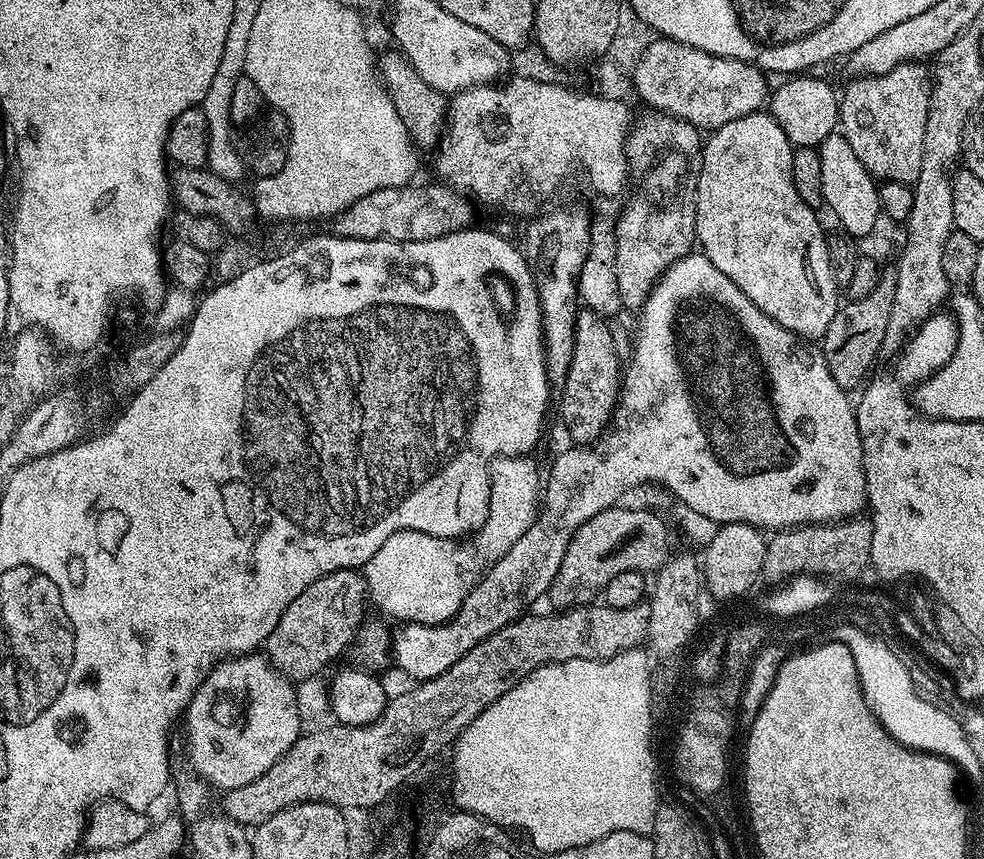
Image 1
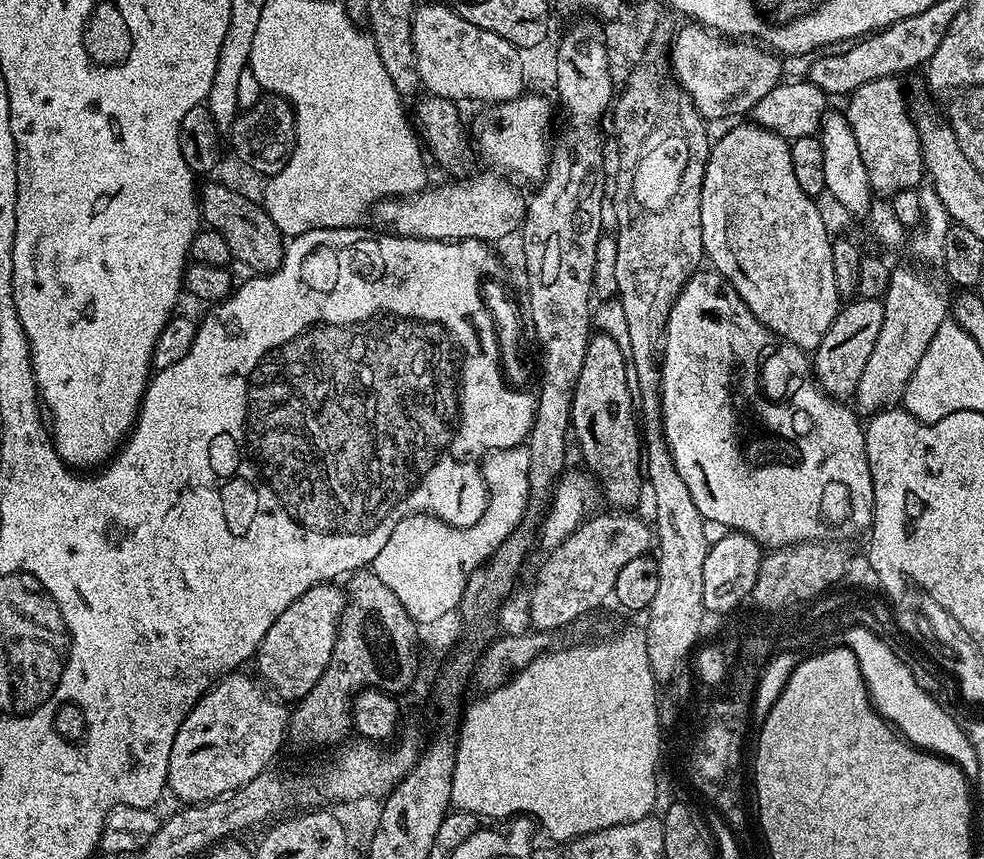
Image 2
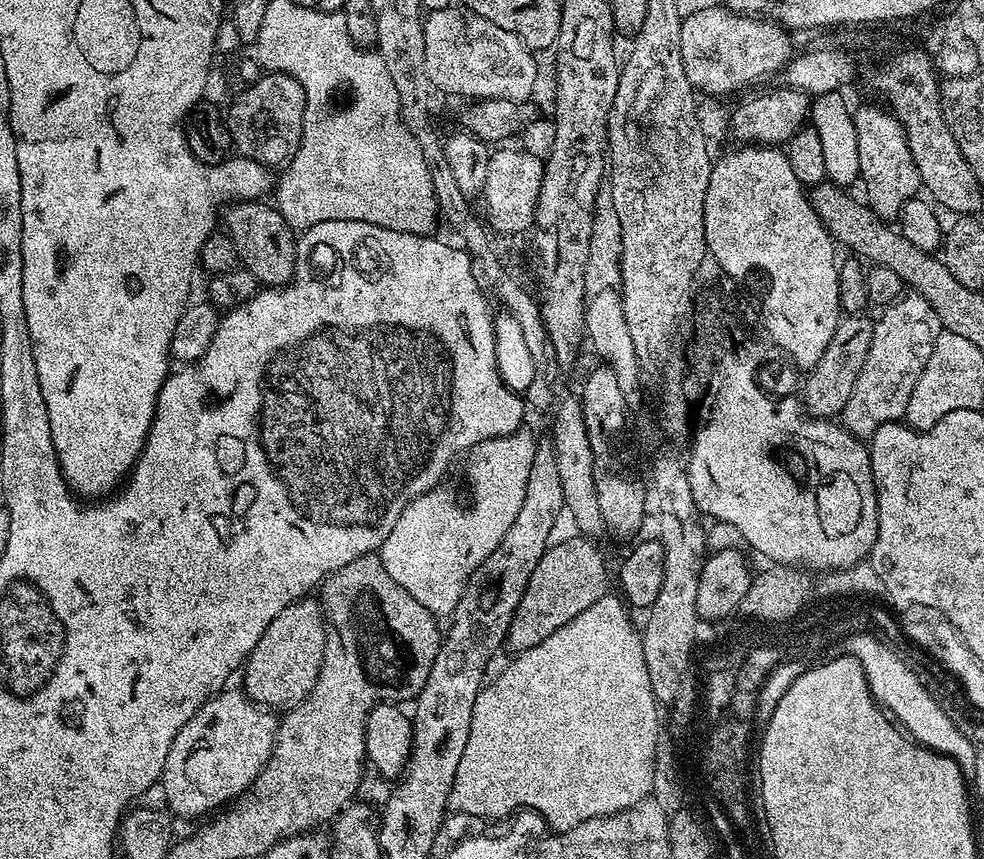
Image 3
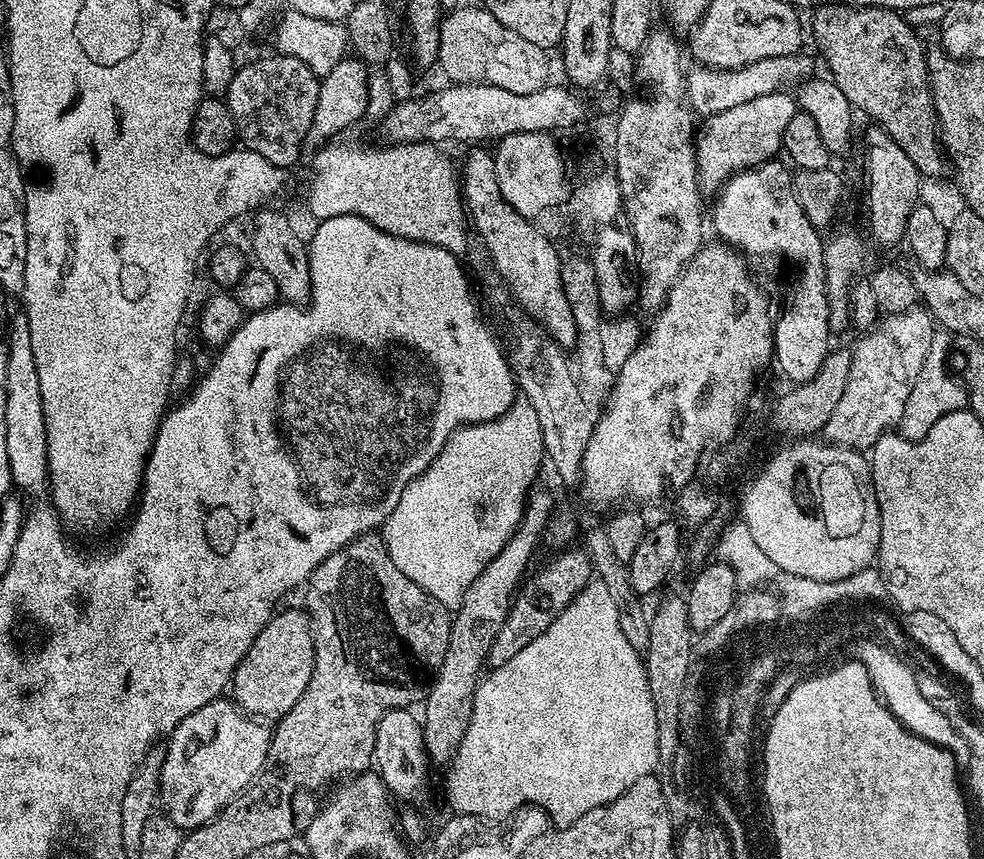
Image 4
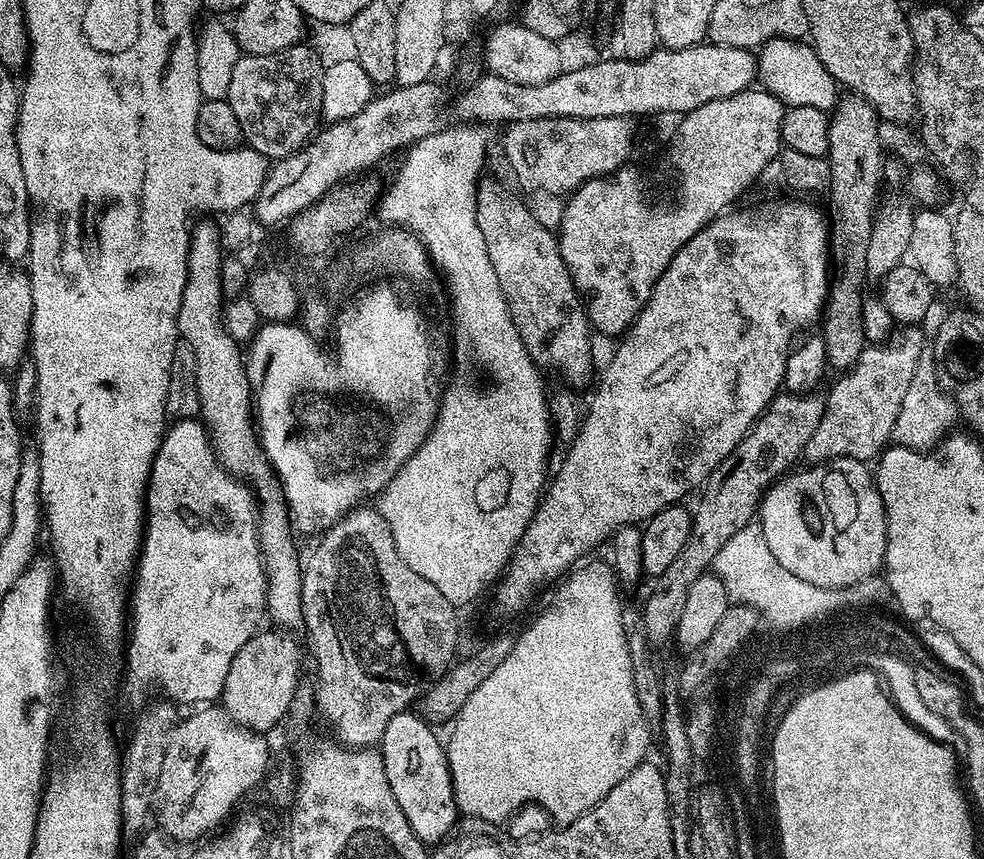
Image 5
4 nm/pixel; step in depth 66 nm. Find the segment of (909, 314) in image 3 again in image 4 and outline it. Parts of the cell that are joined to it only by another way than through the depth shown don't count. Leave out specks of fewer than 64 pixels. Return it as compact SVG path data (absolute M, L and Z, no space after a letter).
M917 306L885 315L875 328L861 335L864 337L851 349L852 365L846 390L822 430L823 439L838 448L870 450L878 438L895 429L937 332L932 316Z

